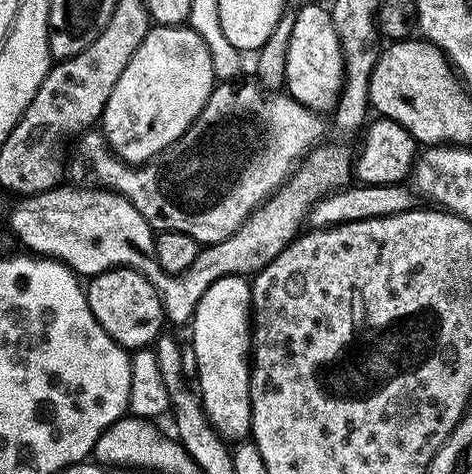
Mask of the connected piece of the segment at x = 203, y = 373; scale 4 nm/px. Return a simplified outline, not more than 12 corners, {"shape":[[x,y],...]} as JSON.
{"shape":[[252,284],[196,306],[196,391],[218,435],[250,436]]}

